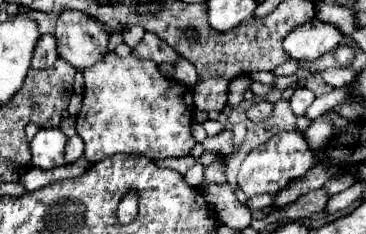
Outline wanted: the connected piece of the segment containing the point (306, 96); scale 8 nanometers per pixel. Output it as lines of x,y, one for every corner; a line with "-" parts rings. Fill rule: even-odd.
296,89
292,99
290,99
290,105
292,105
292,111
296,115
304,115
312,101
314,101
314,93
310,89

